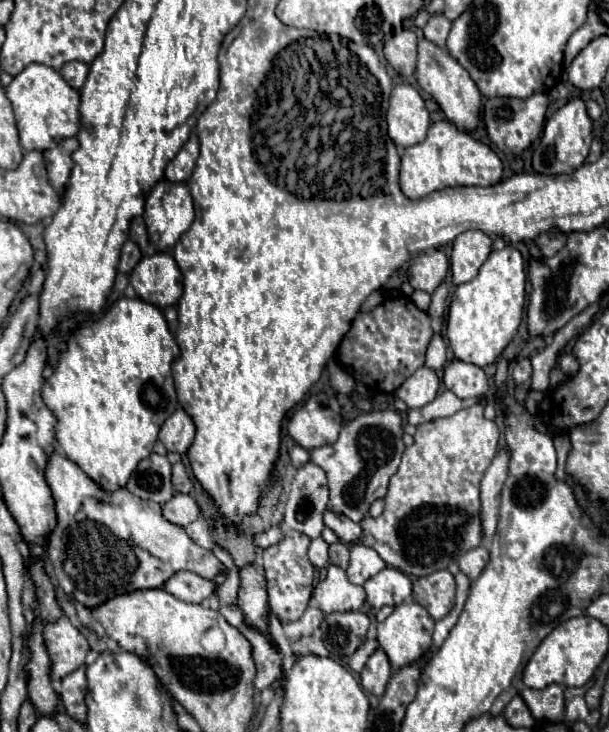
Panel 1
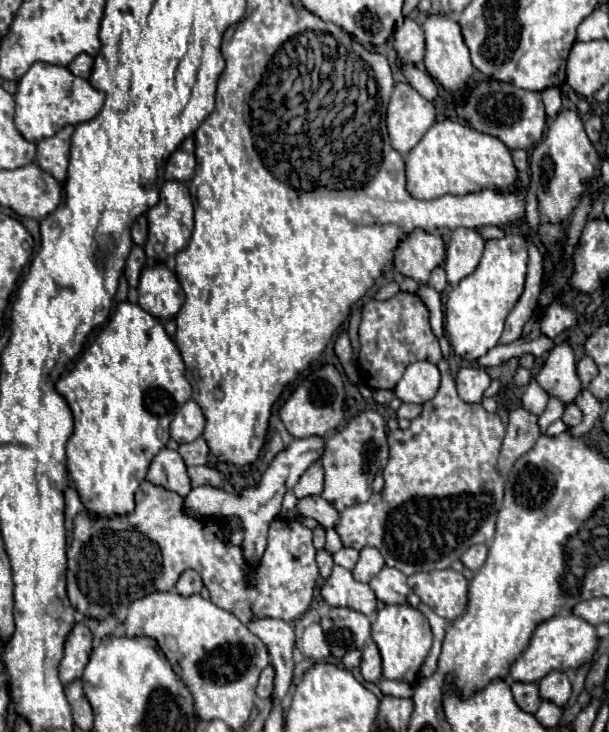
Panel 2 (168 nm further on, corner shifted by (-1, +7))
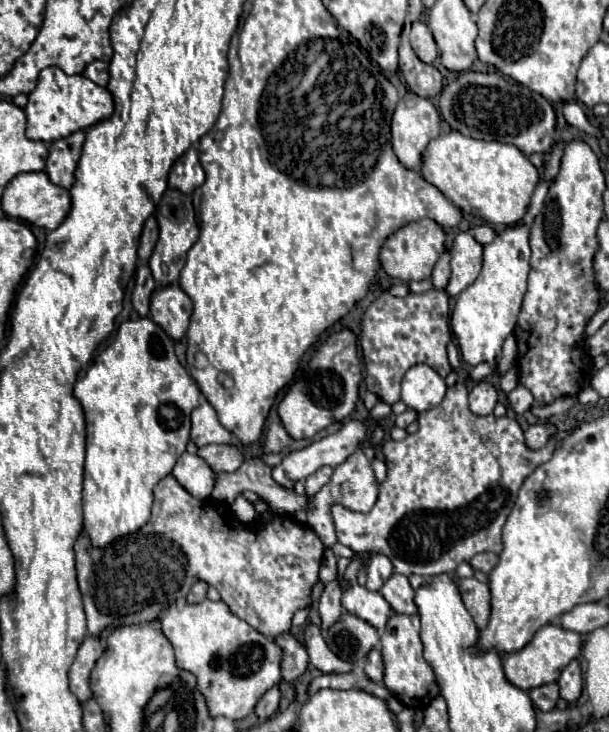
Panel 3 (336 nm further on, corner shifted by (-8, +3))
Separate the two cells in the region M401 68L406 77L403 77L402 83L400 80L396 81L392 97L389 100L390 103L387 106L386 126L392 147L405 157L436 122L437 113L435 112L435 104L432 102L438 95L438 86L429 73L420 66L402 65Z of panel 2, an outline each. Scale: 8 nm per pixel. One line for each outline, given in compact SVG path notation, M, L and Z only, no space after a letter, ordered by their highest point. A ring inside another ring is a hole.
M402 65L404 70L404 81L410 83L424 99L433 102L438 95L437 82L432 80L428 72L425 72L424 68L415 65Z
M396 81L386 112L387 132L395 151L407 156L436 122L435 104L427 101L407 81Z

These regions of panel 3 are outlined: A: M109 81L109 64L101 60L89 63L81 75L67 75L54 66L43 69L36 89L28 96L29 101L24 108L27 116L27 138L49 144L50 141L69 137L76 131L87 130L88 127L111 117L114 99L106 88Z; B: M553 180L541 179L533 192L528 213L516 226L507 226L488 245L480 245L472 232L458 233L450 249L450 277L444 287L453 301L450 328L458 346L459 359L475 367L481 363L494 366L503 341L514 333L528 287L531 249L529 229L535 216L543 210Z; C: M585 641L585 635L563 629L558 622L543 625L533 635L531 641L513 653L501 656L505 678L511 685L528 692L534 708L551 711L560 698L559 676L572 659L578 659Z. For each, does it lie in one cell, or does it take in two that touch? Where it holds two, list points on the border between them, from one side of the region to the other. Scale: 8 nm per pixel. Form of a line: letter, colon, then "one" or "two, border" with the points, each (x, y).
A: two, border (82, 74), (94, 82), (105, 87)
B: two, border (483, 246), (482, 263), (478, 274), (474, 281), (453, 299)
C: two, border (556, 682), (546, 682), (527, 691)

